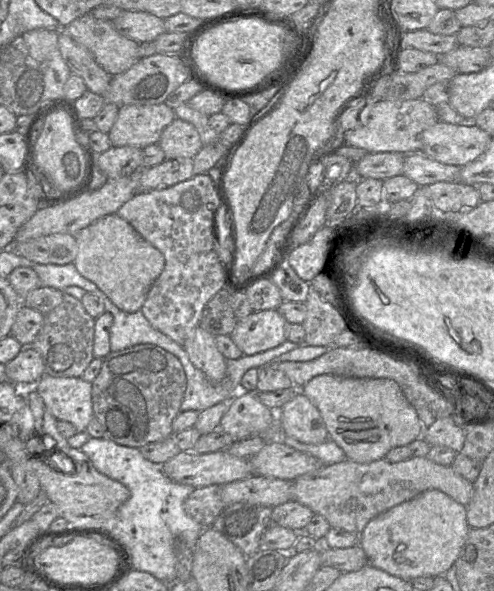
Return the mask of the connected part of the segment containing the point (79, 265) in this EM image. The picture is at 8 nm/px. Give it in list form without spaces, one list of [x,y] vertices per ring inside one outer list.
[[[117,214],[98,219],[77,232],[75,238],[78,253],[73,263],[78,272],[96,284],[122,311],[141,310],[152,284],[164,269],[163,253]]]

